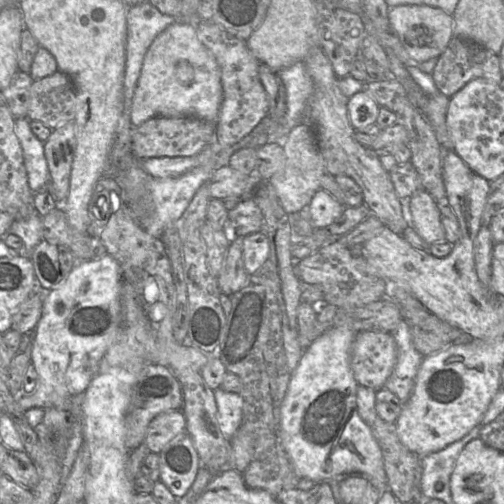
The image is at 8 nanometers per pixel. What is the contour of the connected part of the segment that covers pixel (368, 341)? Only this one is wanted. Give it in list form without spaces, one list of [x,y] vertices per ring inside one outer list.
[[[357,332],[351,347],[350,364],[359,385],[382,389],[397,361],[397,346],[391,333]]]

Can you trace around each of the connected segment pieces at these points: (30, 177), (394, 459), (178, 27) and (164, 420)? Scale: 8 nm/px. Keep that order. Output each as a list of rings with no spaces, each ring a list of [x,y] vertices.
[[[15,118],[14,131],[23,152],[28,185],[33,193],[44,189],[50,182],[50,172],[44,153],[44,142],[30,128],[27,118]]]
[[[377,416],[370,428],[383,453],[388,490],[399,503],[423,498],[421,457],[402,444],[396,423],[386,422]]]
[[[174,23],[150,45],[130,107],[133,127],[156,117],[196,117],[216,124],[223,98],[220,67],[200,41],[195,23]]]
[[[182,410],[158,415],[148,426],[144,442],[154,453],[161,453],[165,446],[182,433],[187,433],[187,422]]]

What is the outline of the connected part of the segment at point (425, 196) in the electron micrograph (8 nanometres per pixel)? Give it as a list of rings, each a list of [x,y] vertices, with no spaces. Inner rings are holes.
[[[415,192],[409,198],[409,211],[412,226],[429,245],[447,241],[439,206],[428,192]]]

